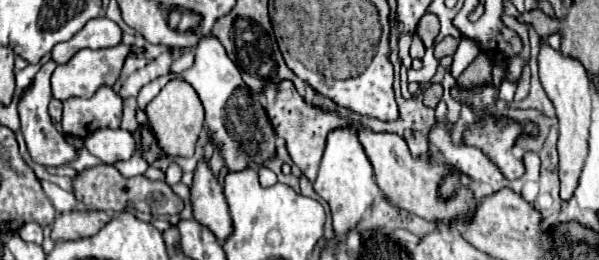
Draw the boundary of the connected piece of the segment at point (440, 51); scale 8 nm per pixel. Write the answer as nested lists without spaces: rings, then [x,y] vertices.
[[[446,37],[441,42],[434,46],[434,55],[435,57],[440,60],[444,56],[452,56],[456,51],[461,38],[455,39],[453,37]]]

